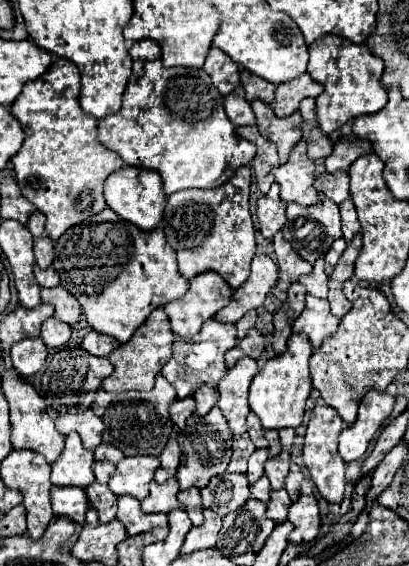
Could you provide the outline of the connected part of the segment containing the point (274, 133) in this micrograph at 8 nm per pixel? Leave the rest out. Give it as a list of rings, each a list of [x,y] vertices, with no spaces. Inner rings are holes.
[[[253,100],[251,106],[257,116],[259,132],[277,146],[279,160],[281,164],[285,164],[295,142],[301,140],[301,114],[295,112],[289,118],[277,118],[273,114],[273,108],[261,100]]]

